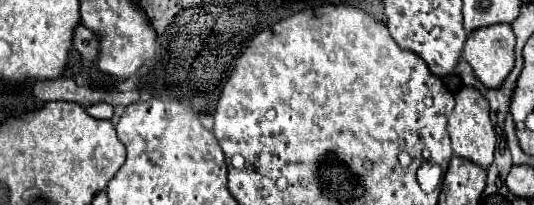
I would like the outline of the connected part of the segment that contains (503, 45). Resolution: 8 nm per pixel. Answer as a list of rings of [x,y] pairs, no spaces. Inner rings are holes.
[[[509,24],[469,32],[463,58],[487,88],[499,88],[515,62],[515,34]]]

